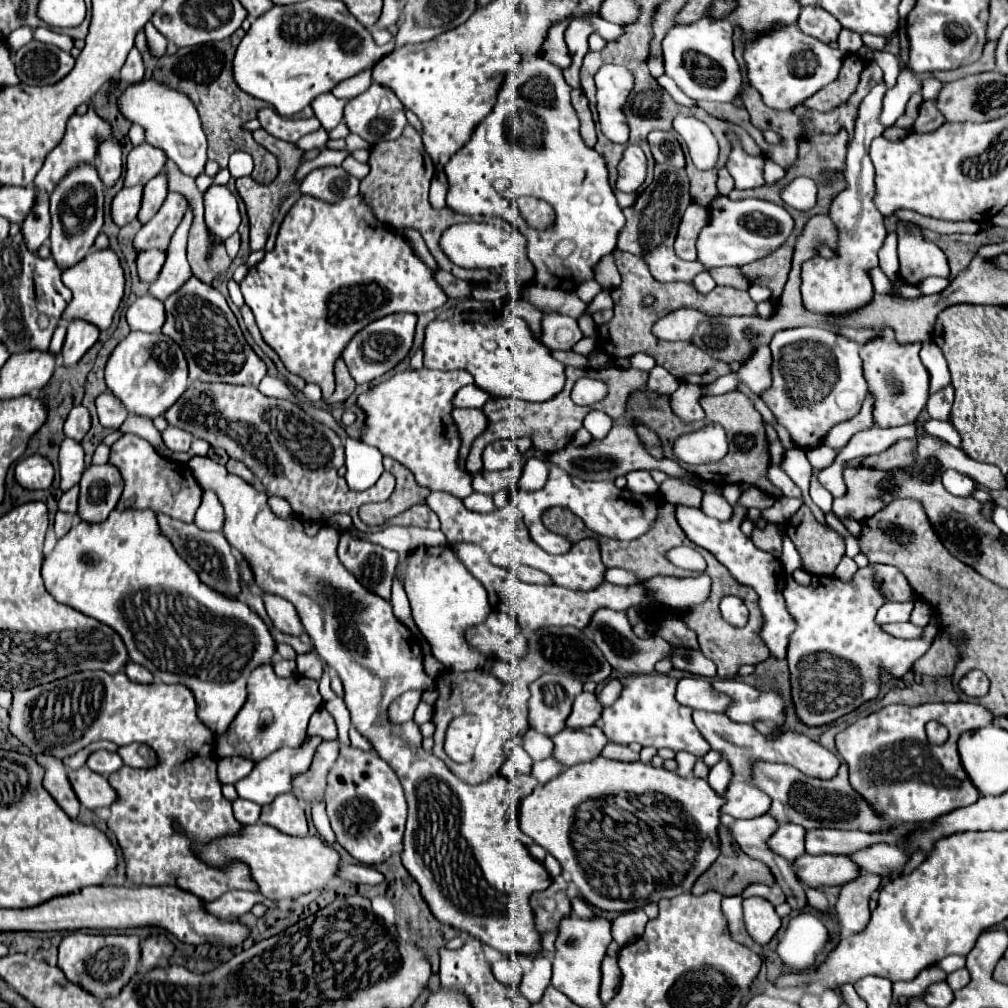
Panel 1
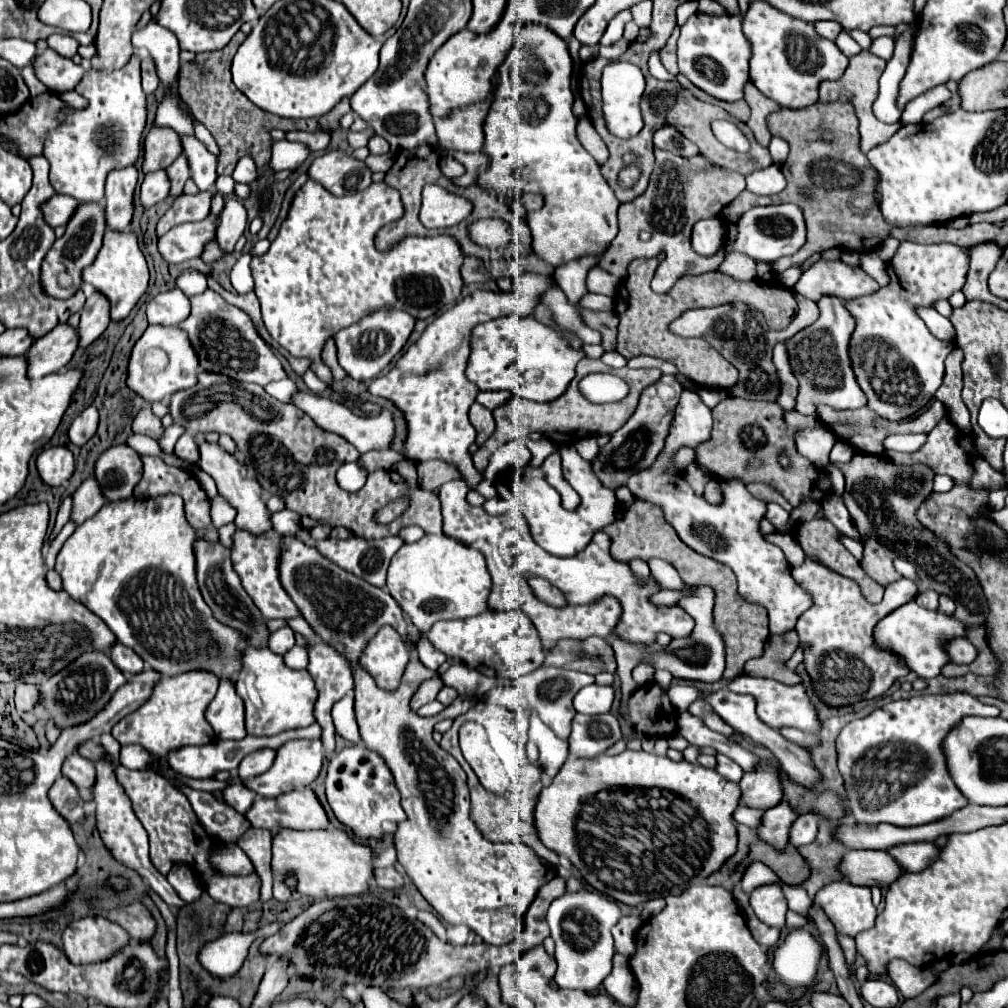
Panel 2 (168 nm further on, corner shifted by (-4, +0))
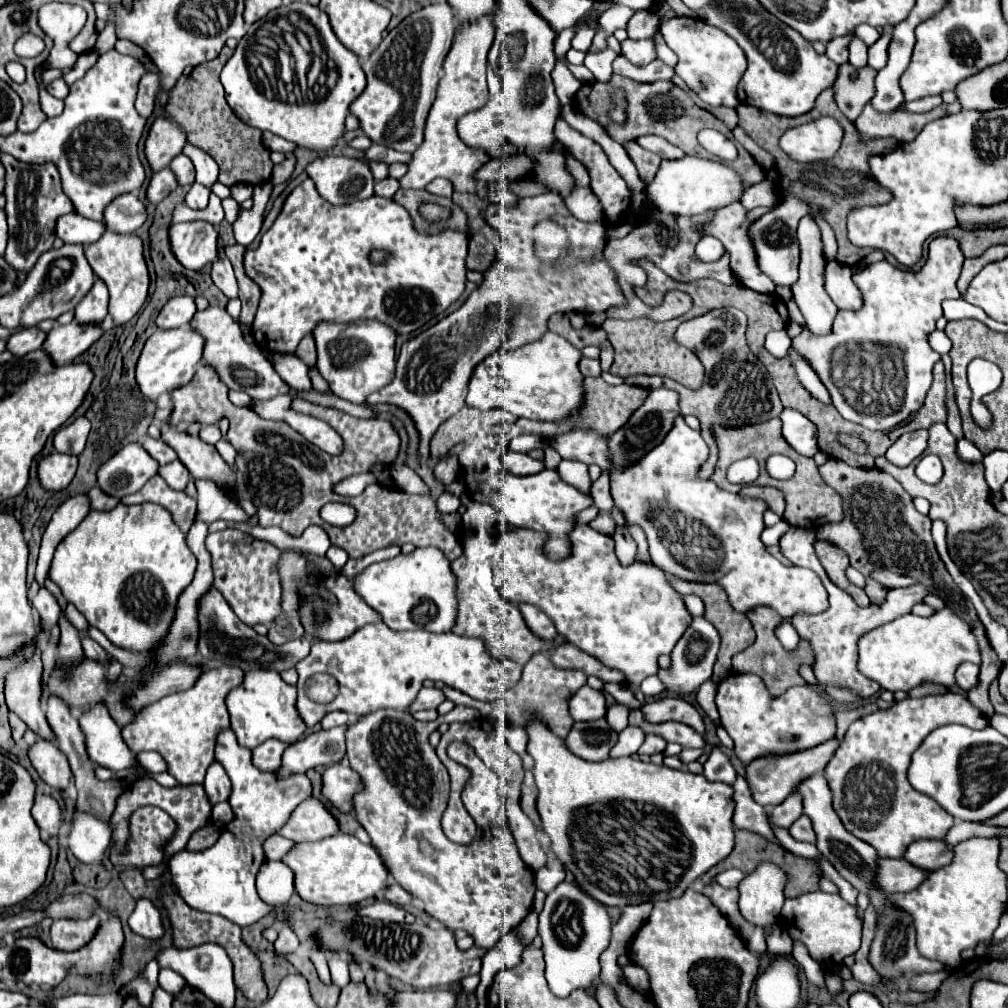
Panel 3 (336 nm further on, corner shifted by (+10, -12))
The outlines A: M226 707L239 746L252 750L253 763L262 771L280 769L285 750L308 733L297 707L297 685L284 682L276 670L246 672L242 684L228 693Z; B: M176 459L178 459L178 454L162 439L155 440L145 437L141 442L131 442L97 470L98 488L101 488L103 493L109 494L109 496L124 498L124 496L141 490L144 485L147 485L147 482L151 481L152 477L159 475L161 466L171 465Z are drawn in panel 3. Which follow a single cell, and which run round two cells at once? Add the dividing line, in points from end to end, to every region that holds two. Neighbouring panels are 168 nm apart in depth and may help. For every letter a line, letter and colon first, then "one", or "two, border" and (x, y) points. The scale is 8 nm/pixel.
A: two, border (289, 744), (276, 737), (270, 737), (252, 750)
B: two, border (141, 442), (141, 445), (160, 466)

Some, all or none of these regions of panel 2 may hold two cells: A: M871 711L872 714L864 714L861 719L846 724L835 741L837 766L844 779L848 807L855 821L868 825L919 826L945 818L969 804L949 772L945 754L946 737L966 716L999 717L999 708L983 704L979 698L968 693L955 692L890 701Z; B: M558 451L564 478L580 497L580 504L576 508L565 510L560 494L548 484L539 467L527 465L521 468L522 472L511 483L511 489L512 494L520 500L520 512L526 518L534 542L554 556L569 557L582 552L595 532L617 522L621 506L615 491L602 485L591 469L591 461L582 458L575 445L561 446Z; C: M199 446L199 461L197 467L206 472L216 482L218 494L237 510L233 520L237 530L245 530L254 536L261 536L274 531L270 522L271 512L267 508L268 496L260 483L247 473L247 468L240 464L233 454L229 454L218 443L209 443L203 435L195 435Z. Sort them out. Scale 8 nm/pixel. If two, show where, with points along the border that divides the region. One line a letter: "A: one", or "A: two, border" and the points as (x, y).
A: one
B: one
C: one

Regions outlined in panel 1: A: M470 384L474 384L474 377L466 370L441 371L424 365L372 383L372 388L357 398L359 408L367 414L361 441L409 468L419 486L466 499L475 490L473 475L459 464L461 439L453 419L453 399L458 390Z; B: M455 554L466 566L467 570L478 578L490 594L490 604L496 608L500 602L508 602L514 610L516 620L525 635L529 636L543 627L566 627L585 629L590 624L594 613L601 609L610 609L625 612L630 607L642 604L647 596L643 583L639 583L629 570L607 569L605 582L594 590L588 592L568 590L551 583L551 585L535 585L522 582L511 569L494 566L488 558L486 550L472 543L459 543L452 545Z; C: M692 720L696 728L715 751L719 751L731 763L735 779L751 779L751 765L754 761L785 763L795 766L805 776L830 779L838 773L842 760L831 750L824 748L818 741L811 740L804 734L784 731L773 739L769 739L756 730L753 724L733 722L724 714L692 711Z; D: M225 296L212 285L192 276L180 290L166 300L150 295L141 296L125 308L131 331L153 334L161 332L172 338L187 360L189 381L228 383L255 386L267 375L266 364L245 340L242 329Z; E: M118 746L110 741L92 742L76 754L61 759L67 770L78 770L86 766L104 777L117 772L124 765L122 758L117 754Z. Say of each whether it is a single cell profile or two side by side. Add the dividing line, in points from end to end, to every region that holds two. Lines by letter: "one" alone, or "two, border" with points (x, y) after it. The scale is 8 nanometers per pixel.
A: one
B: two, border (605, 581), (607, 580), (617, 585), (638, 584)
C: one
D: two, border (163, 301), (165, 321), (161, 325), (161, 331)
E: two, border (116, 752), (103, 748), (96, 749), (86, 758), (85, 765)

